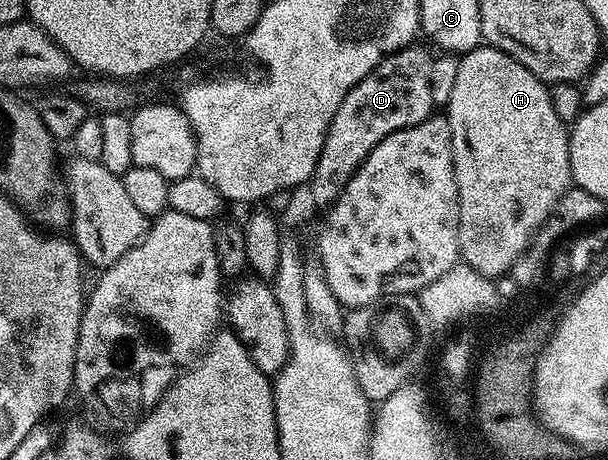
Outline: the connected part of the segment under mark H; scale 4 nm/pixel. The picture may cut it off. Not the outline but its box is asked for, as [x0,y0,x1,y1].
[446,46,572,278]

